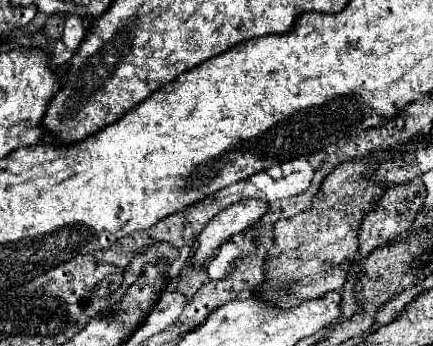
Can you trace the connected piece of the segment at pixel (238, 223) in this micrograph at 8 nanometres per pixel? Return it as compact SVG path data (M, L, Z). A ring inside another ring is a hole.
M248 199L224 209L222 215L216 215L214 219L210 219L210 223L204 227L204 231L198 237L194 263L204 265L206 261L210 261L214 253L220 249L220 245L228 241L228 237L248 229L266 211L268 211L268 203L258 199Z

